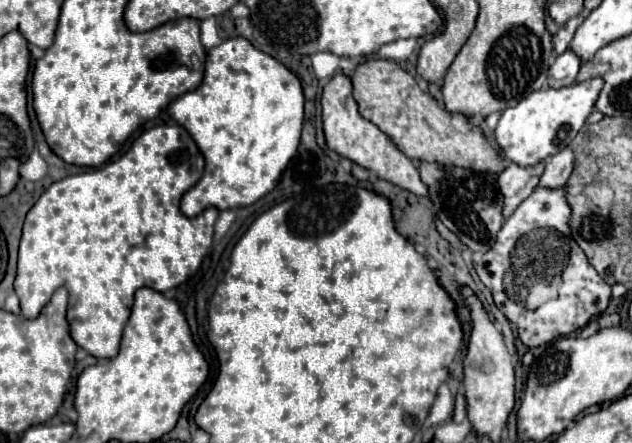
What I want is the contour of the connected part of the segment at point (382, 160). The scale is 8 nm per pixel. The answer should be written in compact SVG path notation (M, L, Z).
M335 75L323 89L323 97L321 97L321 115L323 115L323 131L327 127L325 139L327 145L337 151L339 155L351 159L353 163L373 171L377 177L387 179L395 185L399 185L401 189L411 191L413 195L421 195L421 197L429 197L429 187L425 187L425 183L419 177L417 165L383 133L379 131L379 127L371 121L367 121L365 117L361 117L357 101L353 99L353 83L347 75Z

